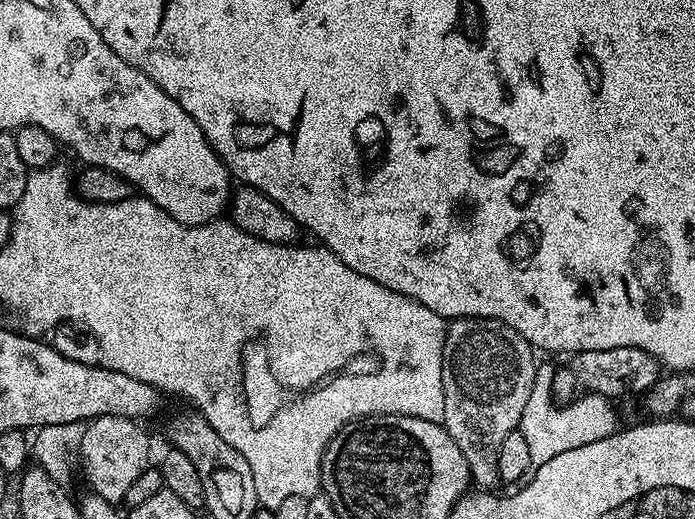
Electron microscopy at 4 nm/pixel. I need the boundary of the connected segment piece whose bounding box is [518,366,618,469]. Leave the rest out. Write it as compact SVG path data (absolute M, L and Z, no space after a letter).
M537 367L534 386L530 390L526 410L522 410L520 419L518 431L522 438L526 438L533 469L550 462L550 458L558 458L558 454L566 454L566 450L578 450L578 446L602 442L602 438L610 438L618 431L616 412L612 409L613 401L609 397L580 394L561 406L552 395L552 374L551 367Z

